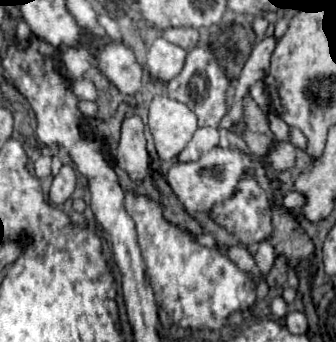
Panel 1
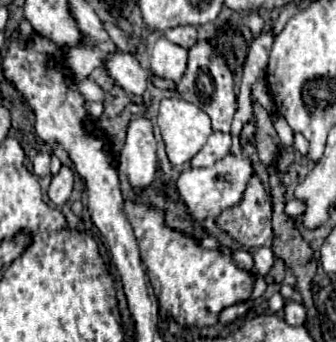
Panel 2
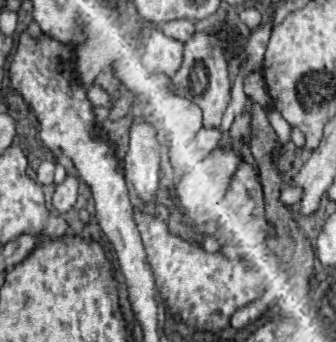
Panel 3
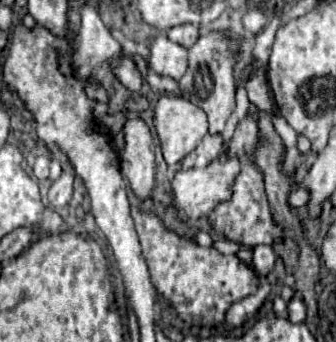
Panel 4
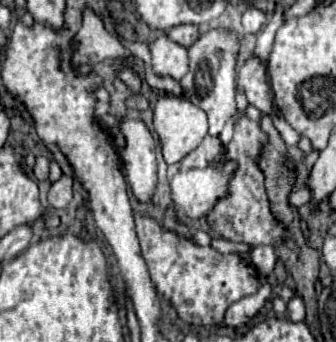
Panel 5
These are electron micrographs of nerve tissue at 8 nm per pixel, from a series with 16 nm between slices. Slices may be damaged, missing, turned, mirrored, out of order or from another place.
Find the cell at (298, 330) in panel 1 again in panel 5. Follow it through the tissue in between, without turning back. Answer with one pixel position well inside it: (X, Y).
(296, 308)

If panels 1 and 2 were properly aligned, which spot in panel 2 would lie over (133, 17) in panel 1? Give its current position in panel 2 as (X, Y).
(135, 22)

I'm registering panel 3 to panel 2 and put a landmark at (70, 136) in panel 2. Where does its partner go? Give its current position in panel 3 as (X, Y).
(74, 143)

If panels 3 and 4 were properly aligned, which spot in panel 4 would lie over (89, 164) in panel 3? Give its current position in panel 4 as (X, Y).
(85, 159)

